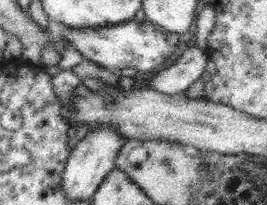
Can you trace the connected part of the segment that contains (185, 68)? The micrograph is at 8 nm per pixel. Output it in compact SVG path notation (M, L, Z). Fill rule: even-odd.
M188 45L171 66L151 76L146 87L165 94L183 94L187 86L201 76L207 59L207 52Z

